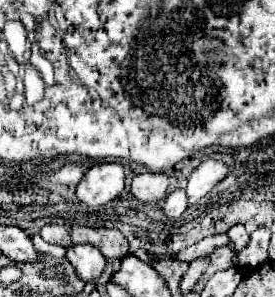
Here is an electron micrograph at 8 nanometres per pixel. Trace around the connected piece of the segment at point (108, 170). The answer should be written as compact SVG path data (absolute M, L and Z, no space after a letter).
M121 163L93 165L77 185L77 197L91 205L105 205L117 199L125 189L125 169Z

